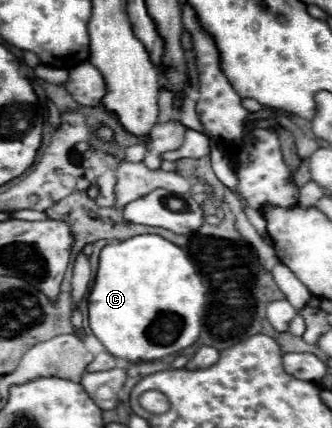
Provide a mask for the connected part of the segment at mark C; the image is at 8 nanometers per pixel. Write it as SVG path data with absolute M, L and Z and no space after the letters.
M136 235L100 251L98 273L88 295L88 325L118 359L148 363L196 343L206 287L186 253L160 235Z

